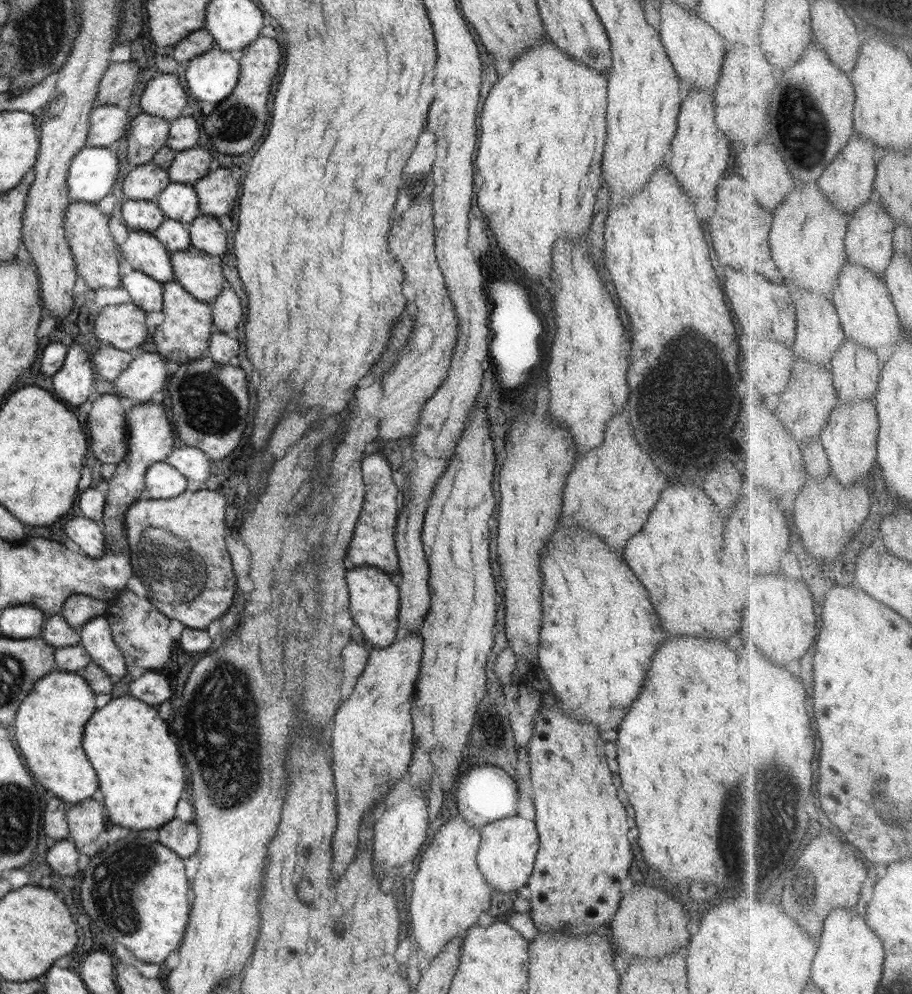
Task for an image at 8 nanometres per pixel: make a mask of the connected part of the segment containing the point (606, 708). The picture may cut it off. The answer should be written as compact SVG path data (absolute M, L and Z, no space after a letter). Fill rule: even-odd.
M558 528L542 547L542 560L538 561L538 566L542 572L542 624L537 648L539 666L550 683L558 707L578 721L594 723L598 733L602 734L622 722L626 714L622 708L630 706L640 694L638 684L642 684L666 632L642 582L628 568L623 557L608 549L596 533L582 530L574 534Z

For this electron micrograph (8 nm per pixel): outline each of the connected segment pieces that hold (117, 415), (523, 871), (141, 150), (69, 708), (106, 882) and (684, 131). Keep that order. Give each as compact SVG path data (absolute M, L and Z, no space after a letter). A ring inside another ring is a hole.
M113 393L96 398L88 411L89 446L96 458L110 468L127 456L126 408L127 404Z
M519 815L500 819L481 828L481 840L476 856L478 869L490 887L505 893L525 892L539 849L539 836L535 821Z
M142 112L138 114L131 122L127 130L126 138L123 141L123 149L127 152L125 158L129 160L132 166L150 163L153 156L160 150L168 140L170 121L158 118L152 114Z
M50 672L34 683L10 726L36 782L70 806L92 798L98 790L98 778L82 750L84 726L97 711L96 695L80 672Z
M174 818L158 830L158 842L128 836L110 843L104 852L96 854L84 868L80 898L86 914L92 920L96 920L102 930L108 930L116 938L116 942L124 944L138 960L160 965L168 958L170 952L179 950L190 918L192 895L182 860L190 858L198 850L199 828L193 822L182 822Z
M694 89L681 100L678 113L678 126L672 139L670 155L667 157L670 173L680 181L682 189L690 195L690 201L701 197L712 198L717 190L718 182L732 171L731 144L726 133L715 121L713 90Z

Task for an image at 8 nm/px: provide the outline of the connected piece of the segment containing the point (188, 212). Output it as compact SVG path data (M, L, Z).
M170 181L155 202L166 217L187 225L202 214L197 192L186 183Z

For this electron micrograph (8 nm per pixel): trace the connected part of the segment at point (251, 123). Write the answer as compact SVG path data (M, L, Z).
M260 35L242 50L239 60L241 73L234 91L214 106L214 112L204 120L204 130L214 146L224 154L248 152L264 134L268 122L268 100L272 92L272 80L278 74L282 50L275 38Z

